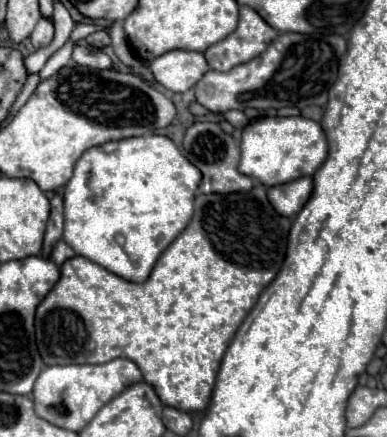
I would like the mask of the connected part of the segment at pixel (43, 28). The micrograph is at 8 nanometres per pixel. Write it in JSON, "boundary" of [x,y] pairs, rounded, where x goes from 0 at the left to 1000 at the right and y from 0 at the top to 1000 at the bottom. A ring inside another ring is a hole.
{"boundary":[[[103,43],[98,57],[93,57],[93,66],[83,71],[78,89],[83,89],[83,103],[93,112],[129,103],[129,94],[140,89],[140,57],[134,57],[134,48],[129,43]]]}

